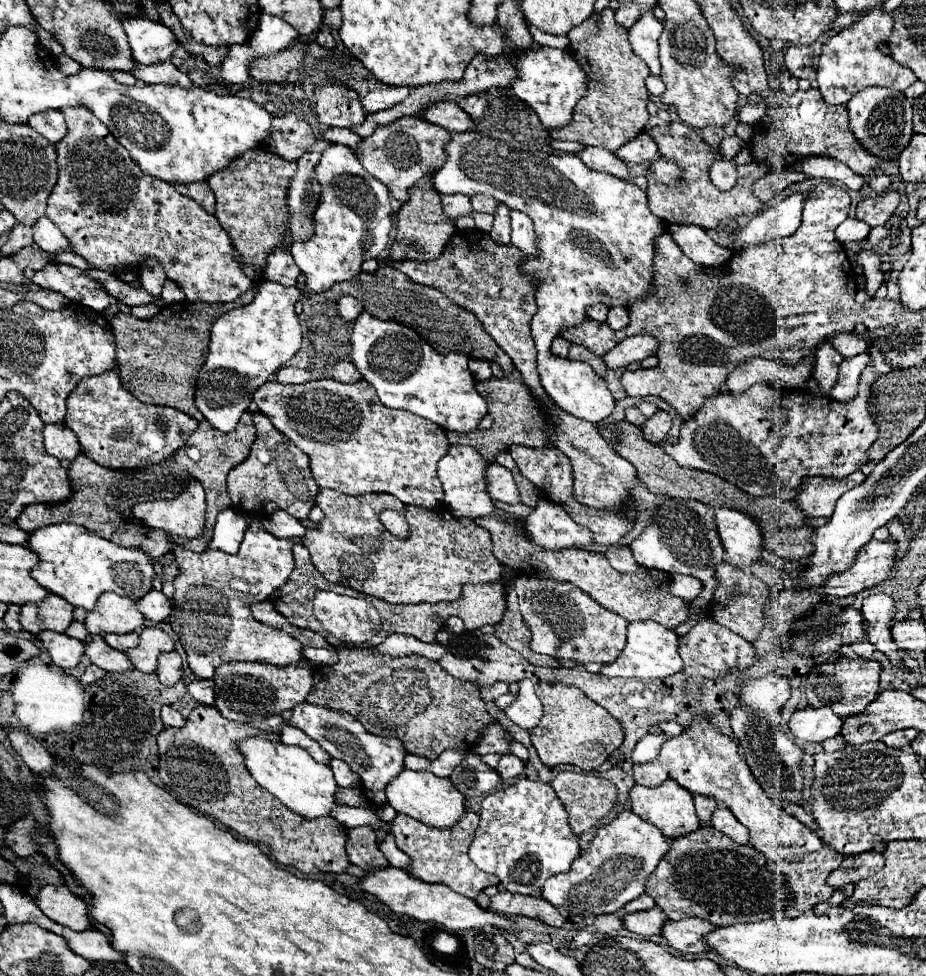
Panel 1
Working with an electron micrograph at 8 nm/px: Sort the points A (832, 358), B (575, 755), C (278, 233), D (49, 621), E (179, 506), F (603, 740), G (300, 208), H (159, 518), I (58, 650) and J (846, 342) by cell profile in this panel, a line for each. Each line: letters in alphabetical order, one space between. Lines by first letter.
A
B F
C
D
E H
G
I
J

